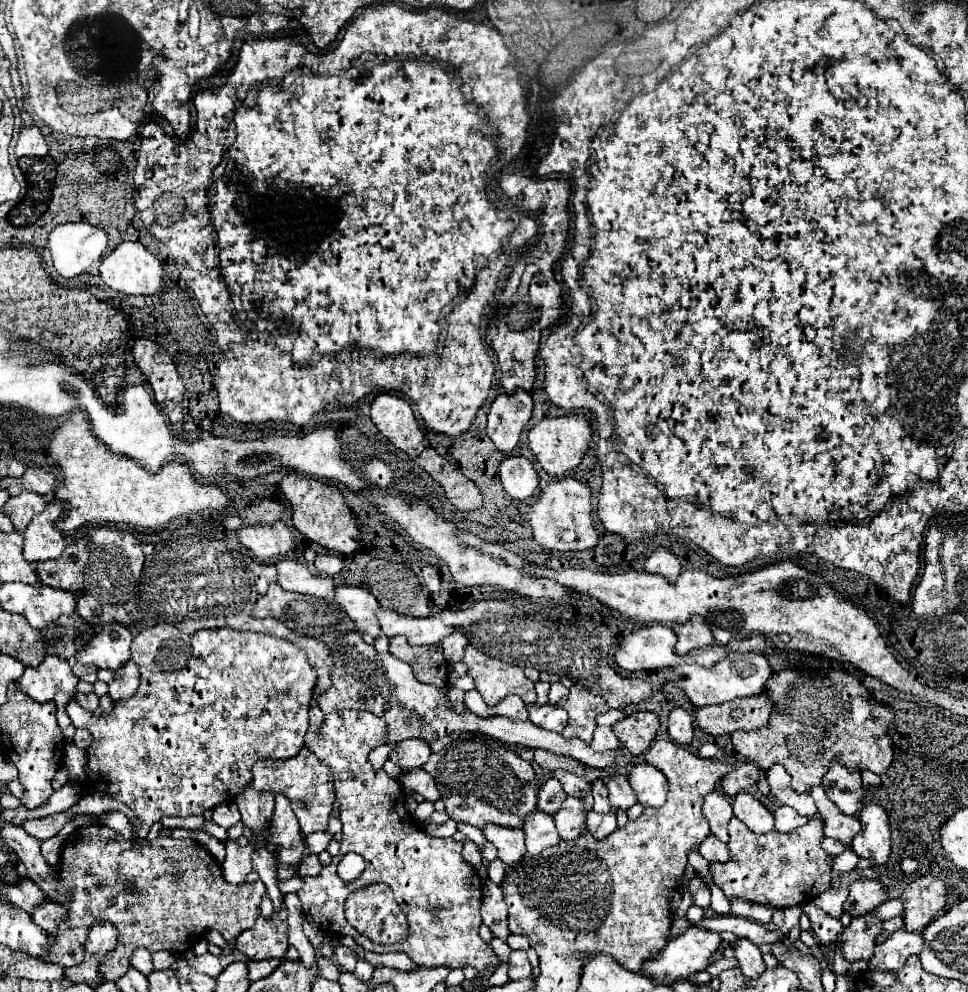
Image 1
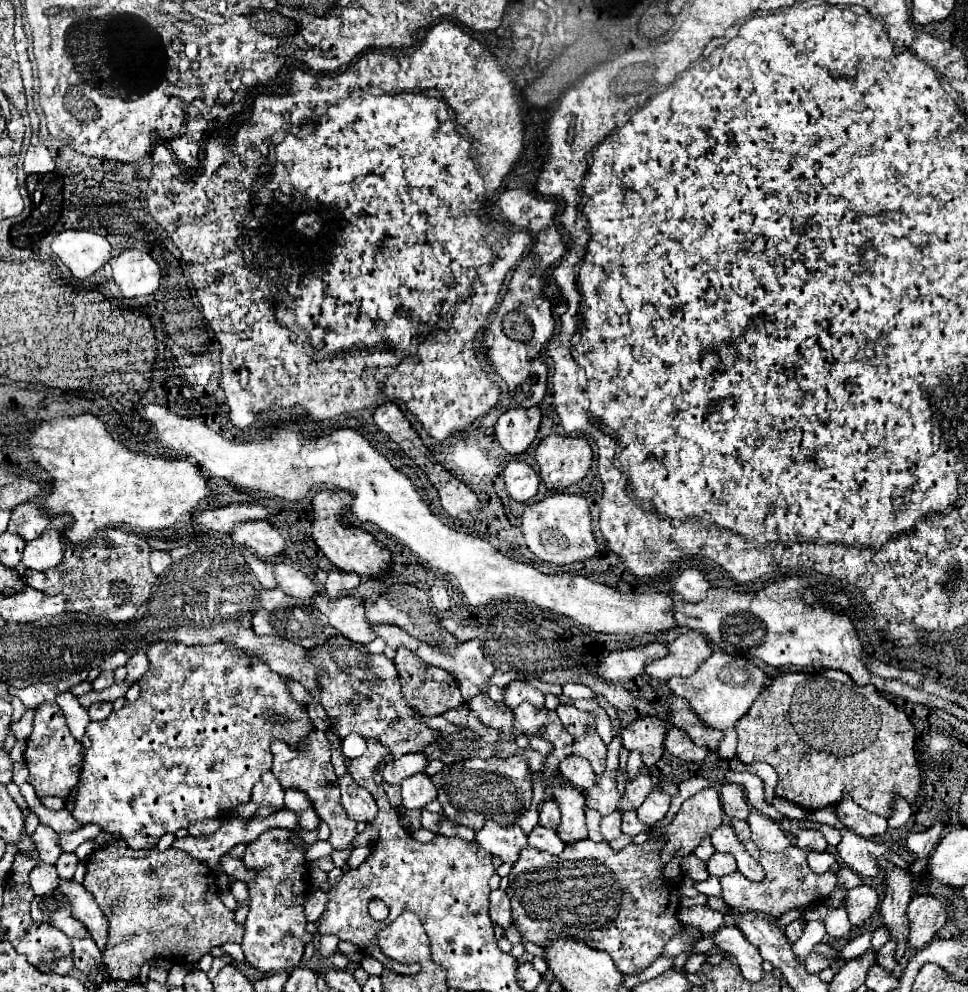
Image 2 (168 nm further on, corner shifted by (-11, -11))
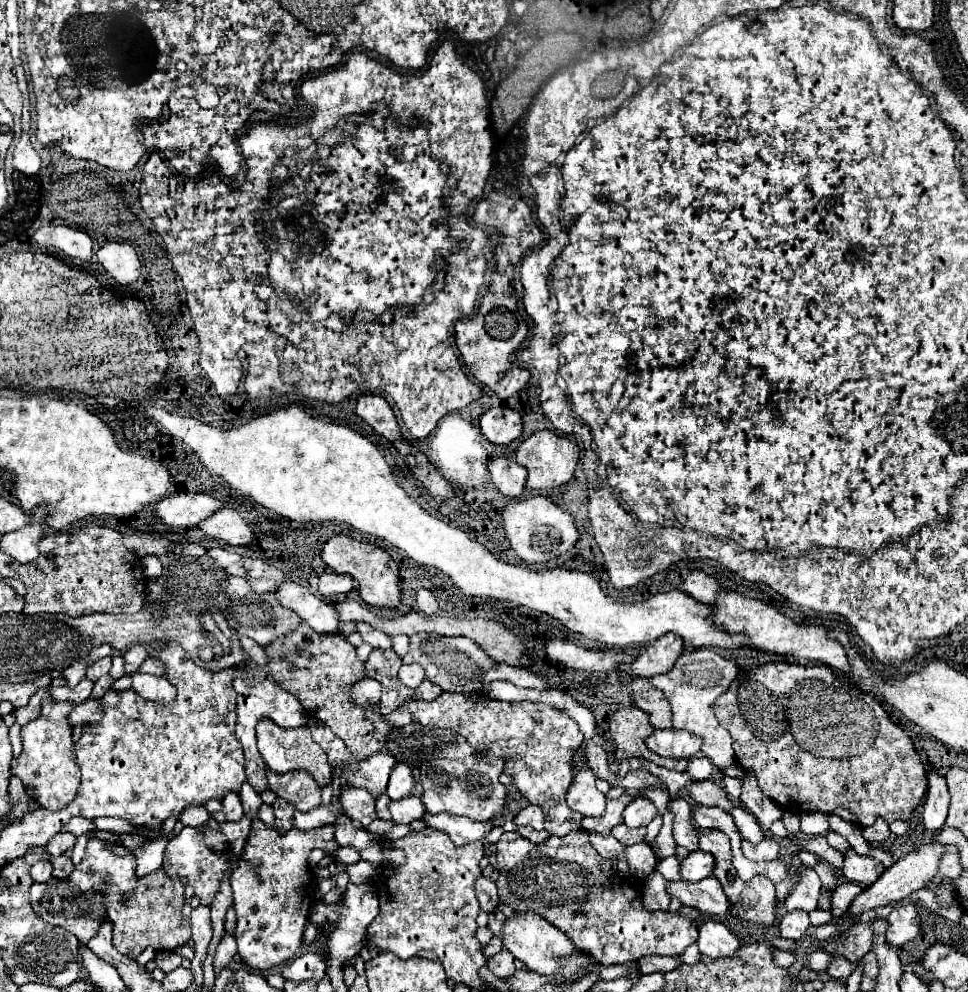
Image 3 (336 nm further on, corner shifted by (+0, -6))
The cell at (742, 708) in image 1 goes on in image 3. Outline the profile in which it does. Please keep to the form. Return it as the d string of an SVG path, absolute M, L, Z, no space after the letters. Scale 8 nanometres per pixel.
M634 679L632 683L632 699L638 709L650 715L650 723L656 729L672 729L672 709L670 703L658 687L652 687L650 679Z

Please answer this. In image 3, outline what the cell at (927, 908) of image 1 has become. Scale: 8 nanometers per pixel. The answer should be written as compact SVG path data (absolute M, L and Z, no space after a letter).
M898 903L888 915L888 943L898 947L912 941L920 933L920 915L914 903Z

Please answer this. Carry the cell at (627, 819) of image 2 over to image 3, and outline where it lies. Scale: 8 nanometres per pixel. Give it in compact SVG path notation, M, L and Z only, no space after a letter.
M620 823L616 829L612 829L612 835L622 843L622 845L632 845L632 843L640 843L646 835L646 829L644 827L638 827L638 829L630 829L630 827L624 827L624 823Z

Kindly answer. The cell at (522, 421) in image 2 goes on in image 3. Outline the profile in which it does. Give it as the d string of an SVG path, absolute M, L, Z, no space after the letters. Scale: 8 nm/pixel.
M494 407L480 417L480 429L490 443L508 445L522 435L522 415L510 407Z

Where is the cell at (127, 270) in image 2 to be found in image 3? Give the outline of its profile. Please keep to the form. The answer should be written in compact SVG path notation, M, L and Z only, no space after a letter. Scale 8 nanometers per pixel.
M106 243L98 249L98 261L120 283L130 285L140 277L142 263L128 243Z

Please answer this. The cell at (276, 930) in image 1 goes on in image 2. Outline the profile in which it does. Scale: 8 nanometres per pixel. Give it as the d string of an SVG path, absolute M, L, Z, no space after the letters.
M271 828L247 844L243 862L247 870L257 870L257 876L247 882L249 914L241 942L245 958L253 968L265 974L293 972L303 958L305 944L313 938L305 930L305 898L309 892L309 862L305 858L305 848L291 842L289 830Z

